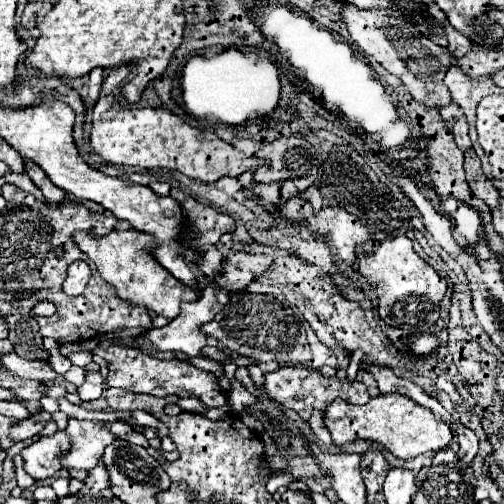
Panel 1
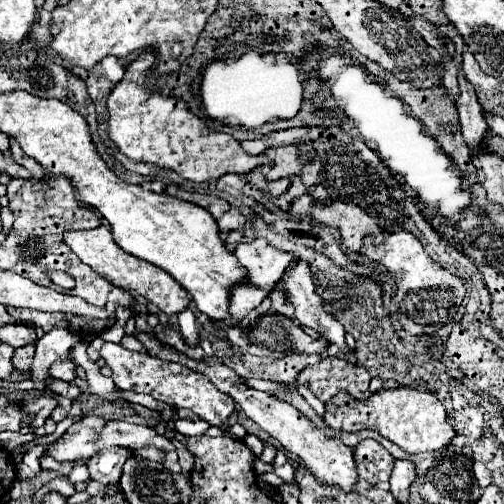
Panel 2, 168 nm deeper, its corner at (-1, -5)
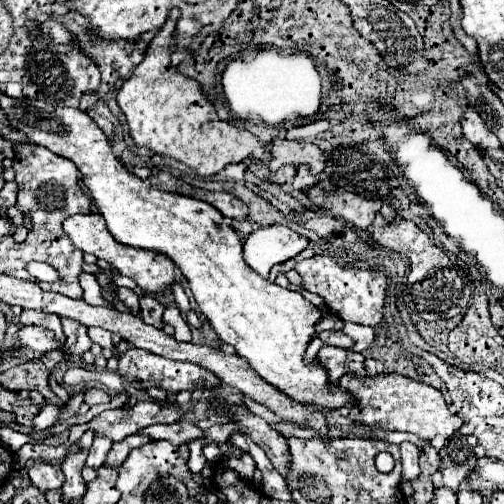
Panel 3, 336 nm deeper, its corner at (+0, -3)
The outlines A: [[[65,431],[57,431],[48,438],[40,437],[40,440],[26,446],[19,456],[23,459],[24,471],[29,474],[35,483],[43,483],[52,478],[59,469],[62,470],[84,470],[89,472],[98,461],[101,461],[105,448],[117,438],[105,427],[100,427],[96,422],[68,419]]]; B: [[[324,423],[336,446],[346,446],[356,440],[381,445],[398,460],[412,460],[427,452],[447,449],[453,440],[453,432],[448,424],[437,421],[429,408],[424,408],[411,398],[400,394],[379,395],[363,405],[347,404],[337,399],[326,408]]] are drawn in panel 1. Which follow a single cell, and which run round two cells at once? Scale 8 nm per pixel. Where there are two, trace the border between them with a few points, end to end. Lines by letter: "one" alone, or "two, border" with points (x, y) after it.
A: two, border (65, 430), (69, 446), (59, 457), (61, 467)
B: one

